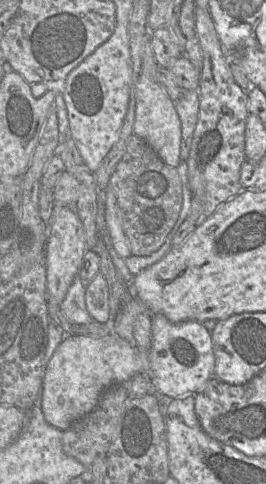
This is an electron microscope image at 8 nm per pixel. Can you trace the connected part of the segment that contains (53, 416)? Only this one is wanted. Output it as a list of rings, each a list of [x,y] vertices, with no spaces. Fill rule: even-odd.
[[[153,314],[151,320],[152,343],[148,352],[140,352],[116,333],[105,337],[70,335],[55,349],[46,364],[41,393],[41,409],[47,423],[61,431],[70,428],[77,420],[92,412],[98,405],[104,391],[115,384],[127,384],[136,375],[147,377],[156,394],[176,398],[185,392],[200,392],[214,376],[215,357],[211,334],[202,323],[186,321],[172,323],[162,314]]]

